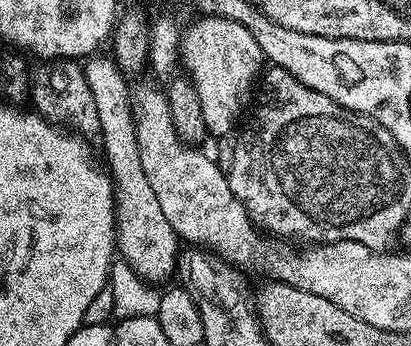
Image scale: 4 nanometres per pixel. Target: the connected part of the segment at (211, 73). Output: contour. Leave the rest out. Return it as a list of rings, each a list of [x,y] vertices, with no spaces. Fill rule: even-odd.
[[[201,16],[181,33],[181,55],[188,79],[193,81],[199,100],[203,102],[203,118],[210,133],[222,138],[237,124],[237,115],[253,88],[253,79],[262,71],[263,57],[259,42],[243,26],[234,20],[218,16]],[[261,68],[261,69],[260,69]]]

